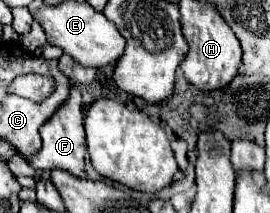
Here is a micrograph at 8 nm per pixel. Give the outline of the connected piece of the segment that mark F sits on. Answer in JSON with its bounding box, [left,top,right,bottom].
[29,87,87,177]

